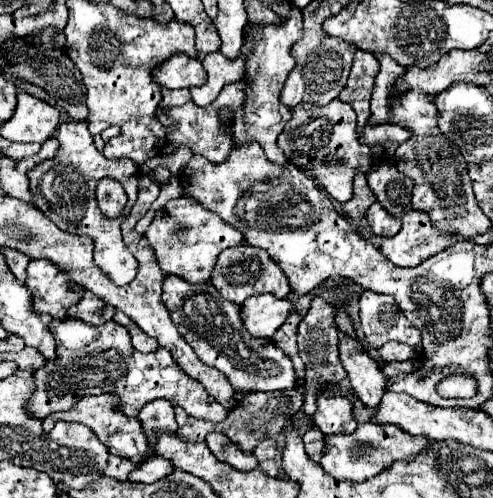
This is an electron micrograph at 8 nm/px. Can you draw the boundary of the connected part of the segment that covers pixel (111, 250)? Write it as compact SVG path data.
M67 120L59 124L57 128L57 140L59 148L51 160L43 160L39 166L27 172L29 178L29 190L35 198L35 206L47 214L61 230L67 230L71 234L87 234L95 240L95 264L109 274L109 278L125 286L129 284L137 274L137 260L129 252L129 248L123 244L121 238L121 222L125 214L111 220L99 212L95 188L101 178L119 178L123 184L129 200L125 210L131 210L131 206L137 200L137 180L139 180L139 166L133 160L119 158L119 160L107 160L93 144L93 136L87 128L87 120Z

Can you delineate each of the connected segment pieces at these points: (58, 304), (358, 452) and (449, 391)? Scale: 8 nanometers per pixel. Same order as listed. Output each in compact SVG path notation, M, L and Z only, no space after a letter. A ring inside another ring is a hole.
M31 260L27 268L25 286L33 298L33 310L45 312L53 318L67 318L71 304L81 300L79 292L69 288L71 280L65 272L59 272L49 260Z
M359 424L359 428L353 434L333 434L325 438L325 454L321 458L321 466L327 474L331 474L337 480L349 480L349 482L363 482L385 468L389 468L395 460L405 460L413 454L419 454L421 450L429 448L431 442L423 436L411 436L403 432L399 426L393 424Z
M453 374L439 382L437 392L445 398L471 398L475 394L475 386L477 386L475 378L463 376L463 374Z

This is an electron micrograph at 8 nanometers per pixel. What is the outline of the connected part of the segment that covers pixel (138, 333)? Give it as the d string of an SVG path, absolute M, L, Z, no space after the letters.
M117 310L117 314L113 316L113 322L117 322L117 324L121 324L121 326L125 326L127 330L129 330L129 334L131 334L131 340L133 340L133 346L139 350L139 352L153 352L155 348L159 348L157 346L157 340L155 338L151 338L151 336L147 336L129 316L125 316L123 312L119 312Z

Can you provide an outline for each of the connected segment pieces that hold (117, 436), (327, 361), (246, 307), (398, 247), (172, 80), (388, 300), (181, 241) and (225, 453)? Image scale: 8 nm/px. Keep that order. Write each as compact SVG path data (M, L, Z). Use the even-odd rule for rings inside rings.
M115 394L113 396L87 396L87 398L81 398L71 410L67 412L57 412L57 414L51 414L49 418L43 420L43 426L47 430L53 428L55 422L59 420L73 420L73 422L81 422L85 426L89 426L95 436L99 438L99 442L115 456L121 456L121 458L127 458L135 464L143 464L147 458L149 458L149 452L147 452L147 438L145 438L145 432L141 428L141 422L137 418L127 418L125 414L121 412L115 412L113 410L113 404L115 404Z
M315 296L309 312L305 314L305 318L299 324L299 336L297 336L299 356L301 356L301 360L305 364L305 372L307 372L307 376L305 376L305 394L303 394L303 398L305 398L303 412L307 416L311 416L317 408L317 398L311 398L311 396L317 396L319 384L341 382L347 376L347 372L345 372L345 368L339 360L339 332L335 328L333 316L335 316L335 310L323 298Z
M271 294L251 296L241 304L241 320L243 326L255 338L271 338L275 330L285 322L291 314L293 306L289 300L279 300Z
M409 210L403 216L403 226L393 238L381 238L381 252L395 266L419 266L423 260L443 252L455 242L465 242L467 238L455 236L451 232L437 232L431 218L425 212Z
M173 54L165 60L165 64L159 64L153 68L153 78L157 84L177 90L177 88L191 88L201 86L207 80L207 74L199 62L199 58L187 58L187 54Z
M365 290L361 294L359 308L361 328L371 348L381 348L389 340L405 342L411 346L421 342L421 332L403 316L393 296Z
M185 196L171 200L167 202L165 208L157 210L145 236L155 250L155 256L163 274L181 276L191 284L205 284L209 280L221 250L243 244L243 236L237 232L237 228L223 222L219 216L215 216L213 212L207 212L207 208L203 208L201 204ZM179 226L185 226L185 228L179 228Z
M211 432L207 436L209 450L219 458L221 462L231 464L235 470L249 470L257 468L257 460L253 454L245 454L235 443L231 442L227 436L219 432Z

